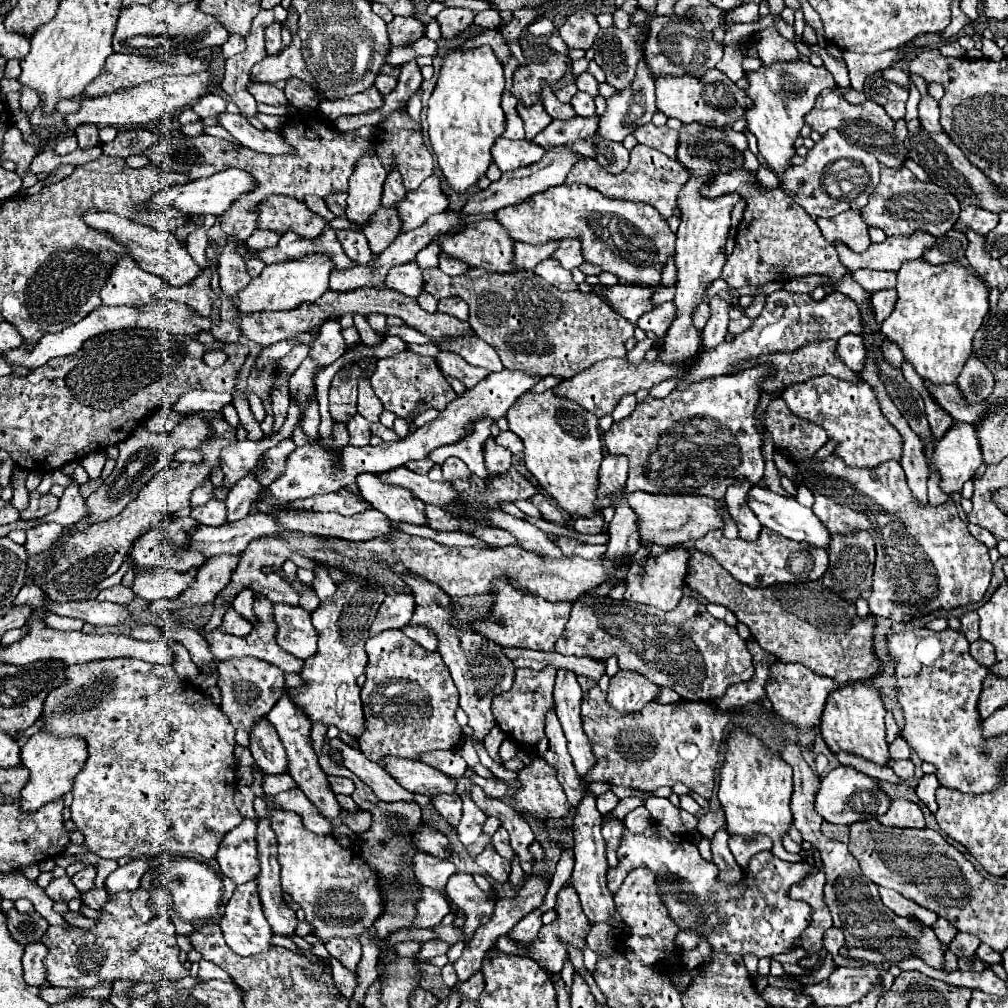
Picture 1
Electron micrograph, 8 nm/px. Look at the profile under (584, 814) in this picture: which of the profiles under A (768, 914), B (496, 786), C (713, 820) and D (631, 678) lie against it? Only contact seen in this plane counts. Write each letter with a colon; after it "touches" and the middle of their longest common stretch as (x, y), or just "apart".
A: touches (606, 882)
B: apart
C: apart
D: apart

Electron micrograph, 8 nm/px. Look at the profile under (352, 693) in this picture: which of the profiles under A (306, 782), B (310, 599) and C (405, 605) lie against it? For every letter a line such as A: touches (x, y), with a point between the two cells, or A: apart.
A: touches (299, 707)
B: touches (317, 606)
C: touches (375, 615)

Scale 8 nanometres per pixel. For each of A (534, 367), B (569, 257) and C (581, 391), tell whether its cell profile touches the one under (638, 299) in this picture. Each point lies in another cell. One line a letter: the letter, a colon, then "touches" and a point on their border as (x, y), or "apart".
A: touches (622, 315)
B: apart
C: apart

